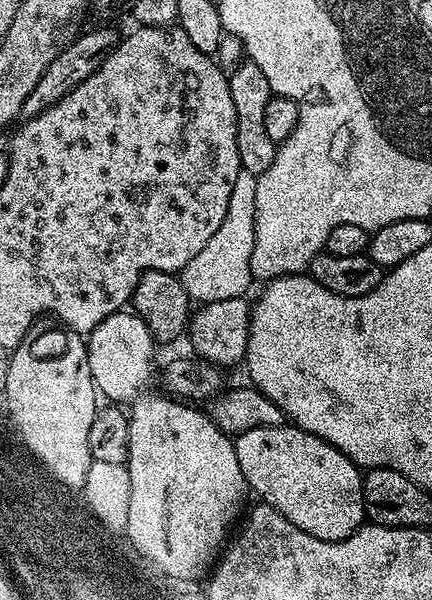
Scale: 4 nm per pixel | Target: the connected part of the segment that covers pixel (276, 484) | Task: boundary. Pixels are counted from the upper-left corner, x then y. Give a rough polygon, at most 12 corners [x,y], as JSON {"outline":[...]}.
{"outline":[[289,423],[233,437],[246,487],[321,540],[362,527],[363,469]]}

